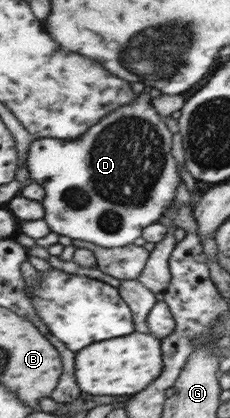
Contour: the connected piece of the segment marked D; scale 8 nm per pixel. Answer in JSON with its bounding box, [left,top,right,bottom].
[26,95,182,247]

